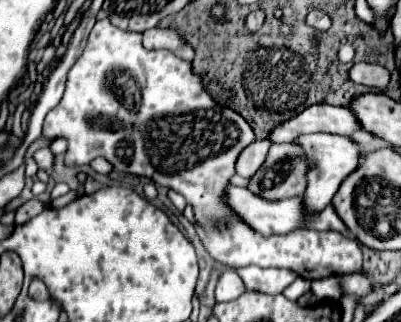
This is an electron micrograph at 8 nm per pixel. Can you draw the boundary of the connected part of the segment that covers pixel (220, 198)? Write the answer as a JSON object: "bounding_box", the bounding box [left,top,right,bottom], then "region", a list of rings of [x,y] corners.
{"bounding_box":[42,18,362,280],"region":[[[102,18],[94,24],[82,56],[68,72],[66,92],[60,104],[46,116],[42,136],[50,140],[64,136],[68,140],[66,164],[70,166],[90,164],[94,158],[102,156],[112,162],[114,170],[118,172],[146,176],[154,180],[154,184],[180,192],[194,208],[194,228],[206,252],[224,266],[242,268],[254,264],[260,268],[286,268],[308,280],[344,276],[362,270],[362,250],[358,242],[340,232],[294,230],[280,236],[262,236],[250,228],[226,202],[226,188],[230,186],[230,178],[236,174],[234,164],[240,152],[256,140],[250,124],[236,110],[220,106],[210,96],[202,76],[194,74],[192,62],[174,56],[170,50],[146,50],[142,46],[140,32],[118,30],[108,18]]]}

